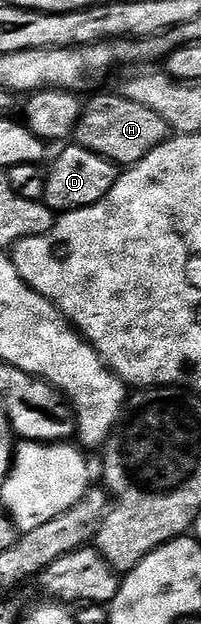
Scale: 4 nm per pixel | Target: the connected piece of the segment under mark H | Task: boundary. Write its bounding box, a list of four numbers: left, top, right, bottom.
[72,93,170,165]

